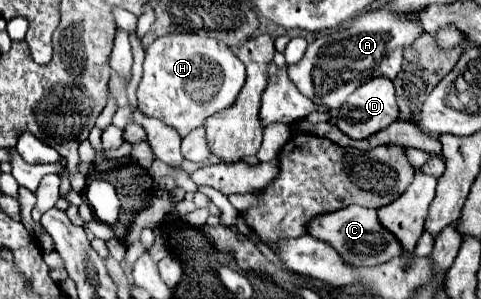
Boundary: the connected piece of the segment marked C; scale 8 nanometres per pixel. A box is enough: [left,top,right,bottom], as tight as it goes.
[307,207,403,267]

